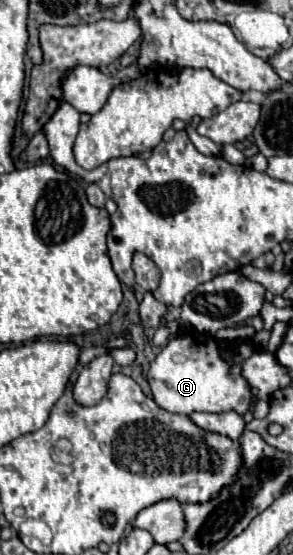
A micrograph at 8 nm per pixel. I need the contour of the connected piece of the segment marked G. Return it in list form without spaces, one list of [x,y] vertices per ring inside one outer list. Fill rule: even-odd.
[[[182,332],[174,336],[168,346],[154,358],[148,370],[148,384],[154,396],[154,402],[164,408],[166,412],[186,414],[192,412],[228,412],[234,410],[244,414],[250,408],[250,386],[240,376],[240,362],[254,352],[252,342],[238,342],[234,346],[234,364],[228,364],[220,358],[216,338],[208,334],[196,332]]]

